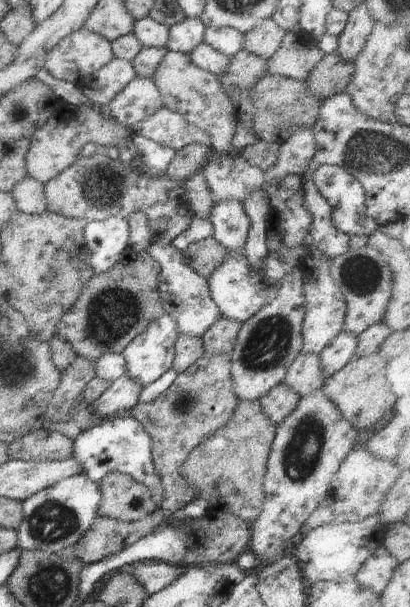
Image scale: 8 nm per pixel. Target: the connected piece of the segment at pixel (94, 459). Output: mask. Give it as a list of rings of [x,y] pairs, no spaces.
[[[130,415],[111,416],[101,423],[92,424],[81,431],[73,440],[73,459],[81,463],[81,471],[91,481],[98,483],[105,475],[121,473],[130,475],[135,481],[143,483],[152,492],[153,501],[161,506],[165,499],[165,490],[161,479],[155,473],[152,460],[153,441],[145,428]]]

